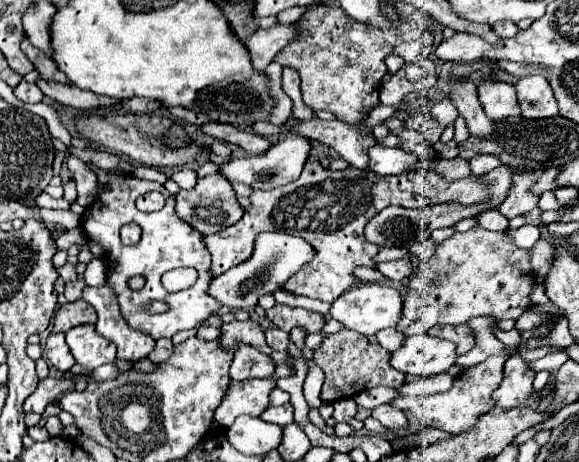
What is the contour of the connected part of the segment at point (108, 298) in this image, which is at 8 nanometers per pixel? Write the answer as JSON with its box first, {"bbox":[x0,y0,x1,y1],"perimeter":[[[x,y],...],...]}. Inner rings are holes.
{"bbox":[83,285,155,361],"perimeter":[[[109,285],[87,287],[83,291],[83,299],[95,307],[97,317],[99,317],[95,323],[97,333],[117,345],[119,359],[141,361],[153,351],[155,339],[127,325],[127,321],[119,313],[117,295]]]}

